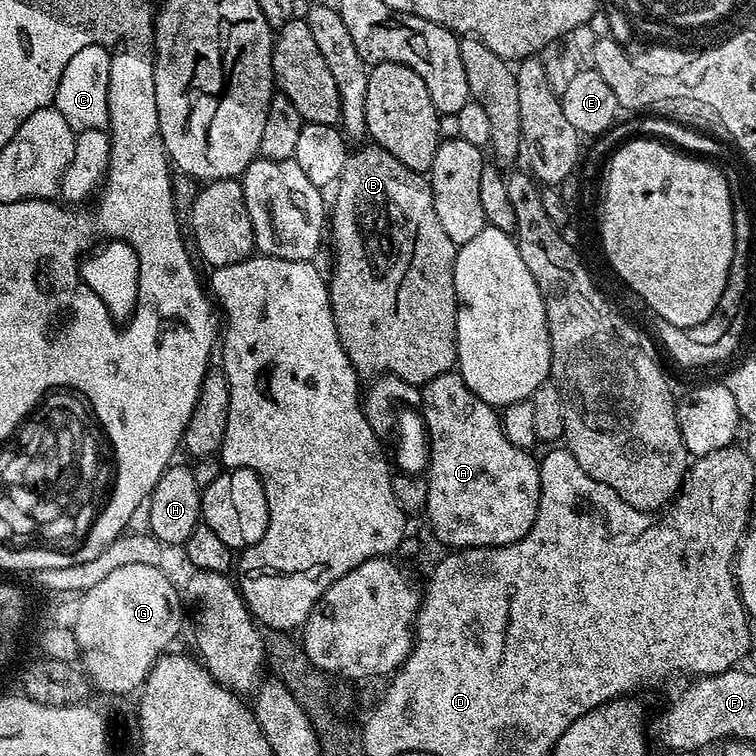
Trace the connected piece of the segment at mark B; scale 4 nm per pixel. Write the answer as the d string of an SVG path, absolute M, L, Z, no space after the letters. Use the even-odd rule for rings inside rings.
M371 142L365 143L363 146L365 148L360 148L357 150L349 151L348 153L348 161L346 162L346 166L342 170L342 174L340 175L340 179L336 181L334 185L334 191L336 191L336 197L331 197L330 200L330 240L332 236L332 276L327 277L328 281L328 297L330 298L330 306L332 307L332 313L334 314L334 326L338 330L338 338L342 342L342 346L344 347L344 353L348 355L350 358L350 362L352 363L352 369L357 374L357 377L365 378L364 376L368 376L367 378L375 378L381 374L387 373L389 376L397 376L398 378L402 378L406 382L410 382L411 384L415 384L417 386L423 386L428 384L434 378L438 378L442 374L446 374L447 372L453 371L457 367L456 362L456 319L458 318L458 306L459 302L456 301L456 287L454 286L454 262L456 261L456 249L457 244L454 242L450 242L450 237L446 235L446 230L442 230L442 222L438 222L438 213L434 211L434 198L432 197L432 186L429 180L429 177L425 175L423 172L415 172L414 170L410 170L406 166L402 166L402 162L398 162L398 158L394 158L394 154L390 154L390 150L382 150L382 146L378 146L377 144L373 144Z

